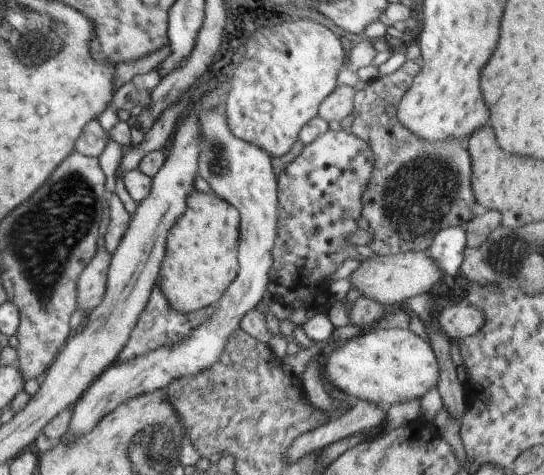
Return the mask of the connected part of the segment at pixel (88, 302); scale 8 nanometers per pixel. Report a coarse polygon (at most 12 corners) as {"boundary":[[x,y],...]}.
{"boundary":[[98,250],[78,277],[79,309],[103,301],[112,257]]}

